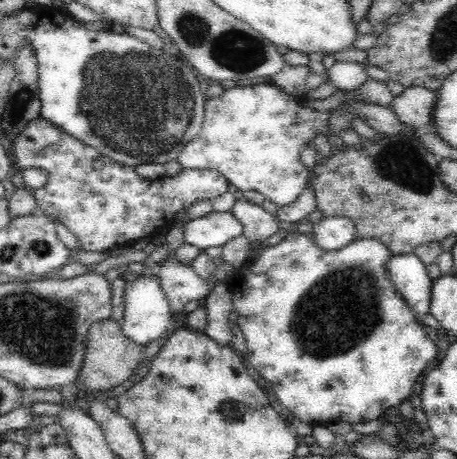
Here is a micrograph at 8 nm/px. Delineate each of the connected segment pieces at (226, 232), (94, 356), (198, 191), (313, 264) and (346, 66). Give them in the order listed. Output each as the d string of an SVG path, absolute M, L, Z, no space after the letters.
M212 211L206 216L187 220L182 233L186 243L204 250L224 246L233 238L242 235L243 226L231 211Z
M109 320L92 324L86 337L86 351L82 369L83 384L94 391L104 393L133 376L141 362L142 348L123 334L119 322Z
M36 118L29 128L18 133L12 154L17 158L18 172L12 176L14 186L24 187L22 171L26 168L42 168L48 172L46 183L33 189L38 212L61 222L78 241L78 248L86 252L108 252L120 247L131 249L141 238L165 233L176 220L182 208L189 209L197 200L211 200L228 192L227 178L214 169L182 169L177 175L164 175L159 179L147 179L136 173L134 167L114 162L98 149L81 143L66 134L60 127Z
M290 232L276 245L262 250L252 261L243 264L232 275L228 288L231 293L234 309L238 311L238 321L242 335L246 340L246 359L258 371L258 374L272 385L276 398L291 416L298 421L311 425L341 421L357 424L378 419L391 406L398 406L412 394L416 378L426 375L428 369L437 362L440 352L434 341L428 338L426 330L416 322L415 314L407 306L401 293L397 292L394 283L386 274L386 262L393 254L390 249L375 238L356 238L338 250L325 251L306 233Z
M336 61L326 69L326 76L327 82L343 93L359 90L369 78L364 63L348 61Z

